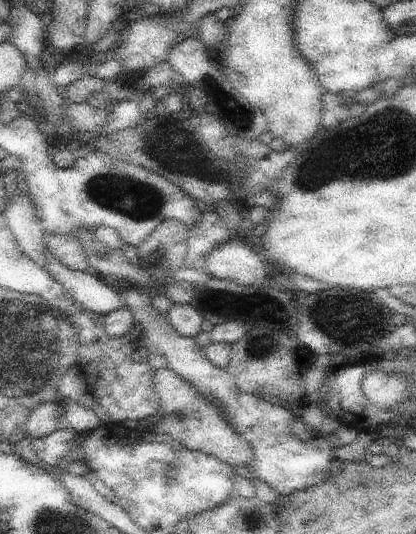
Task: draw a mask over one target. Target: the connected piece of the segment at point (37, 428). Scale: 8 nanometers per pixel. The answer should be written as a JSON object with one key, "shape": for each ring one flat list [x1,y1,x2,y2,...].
{"shape":[[62,399,46,403,39,403,29,415,26,422,26,429,29,438,42,439,47,438,51,433,61,428,59,418,64,415,65,409]]}

